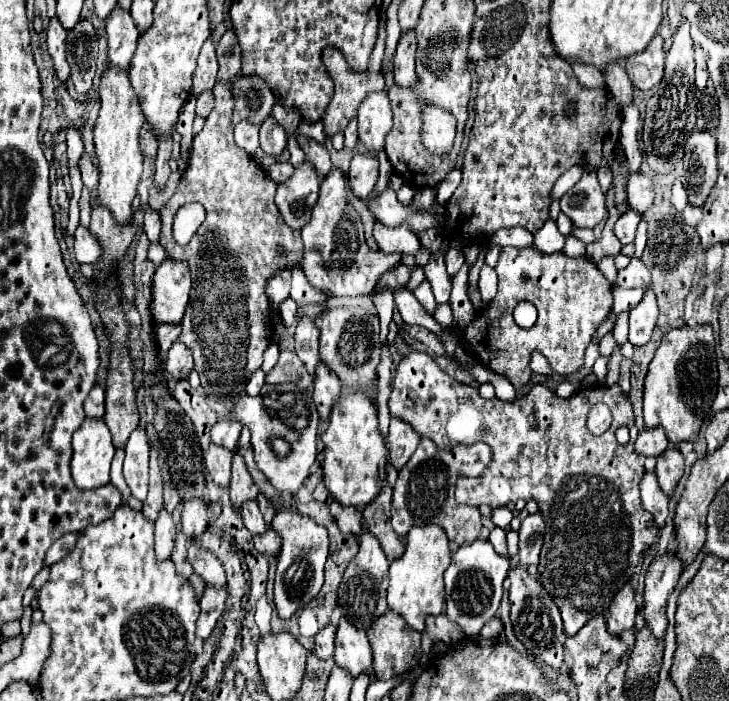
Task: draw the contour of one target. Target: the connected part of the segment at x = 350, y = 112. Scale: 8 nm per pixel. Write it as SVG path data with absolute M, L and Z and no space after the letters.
M334 46L326 48L326 52L322 52L322 60L324 60L324 64L326 64L326 70L330 72L330 78L332 78L334 84L336 84L336 92L334 92L334 96L332 96L332 100L330 100L330 104L328 104L328 108L326 108L326 114L324 114L324 118L322 118L322 122L324 122L324 132L326 132L328 136L334 136L336 132L342 132L352 118L356 118L356 110L358 110L358 106L360 106L366 94L384 90L384 78L382 78L380 72L354 72L354 70L346 64L342 52L338 52L338 48L334 48Z

